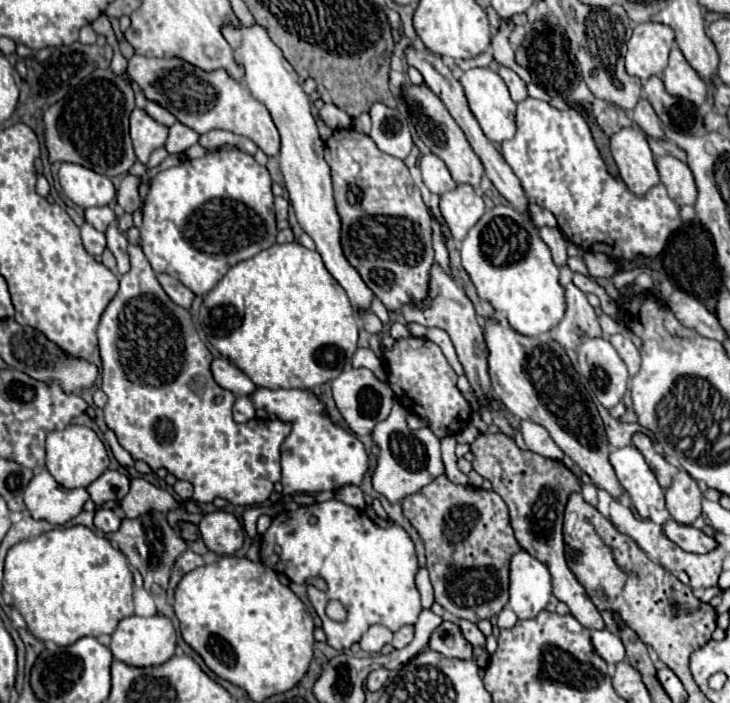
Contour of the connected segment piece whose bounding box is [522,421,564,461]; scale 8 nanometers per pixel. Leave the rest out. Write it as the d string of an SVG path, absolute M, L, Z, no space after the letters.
M522 421L522 437L530 451L544 455L548 459L554 459L554 461L564 459L562 449L558 449L558 445L552 441L552 437L546 433L546 429L542 429L542 425L538 425L534 421Z

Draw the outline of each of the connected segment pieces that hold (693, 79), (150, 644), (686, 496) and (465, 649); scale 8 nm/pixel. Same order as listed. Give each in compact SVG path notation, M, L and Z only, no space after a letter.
M674 47L670 51L670 63L662 75L664 87L668 93L674 93L674 97L682 97L696 107L700 107L706 101L706 83L698 77L698 73L688 65L682 51Z
M152 615L152 617L126 617L118 623L116 631L112 633L112 643L110 643L110 651L114 655L114 659L130 665L130 667L154 667L154 665L162 665L166 663L176 649L176 633L174 633L174 625L170 619L162 617L162 615Z
M644 433L632 435L632 445L644 455L646 463L654 471L660 487L666 493L666 509L670 511L672 519L684 525L692 525L700 517L700 503L702 491L698 489L696 481L690 473L672 467L664 455L654 451L654 443Z
M444 619L438 629L430 635L428 649L442 653L444 657L458 657L458 659L472 659L472 645L464 639L460 625L456 621Z

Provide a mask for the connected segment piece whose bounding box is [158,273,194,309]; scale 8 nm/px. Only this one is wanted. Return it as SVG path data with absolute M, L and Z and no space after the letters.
M164 273L158 275L158 281L160 281L162 289L168 293L168 297L170 297L176 305L180 305L180 307L184 307L184 309L190 309L190 303L192 303L192 299L194 299L194 293L192 293L190 289L186 289L180 281L174 281L174 277L164 275Z

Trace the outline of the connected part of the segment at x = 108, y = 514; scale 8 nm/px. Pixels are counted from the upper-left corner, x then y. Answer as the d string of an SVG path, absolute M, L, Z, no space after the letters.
M98 509L94 515L94 525L96 529L100 529L102 533L114 533L120 529L120 515L114 513L112 509Z

